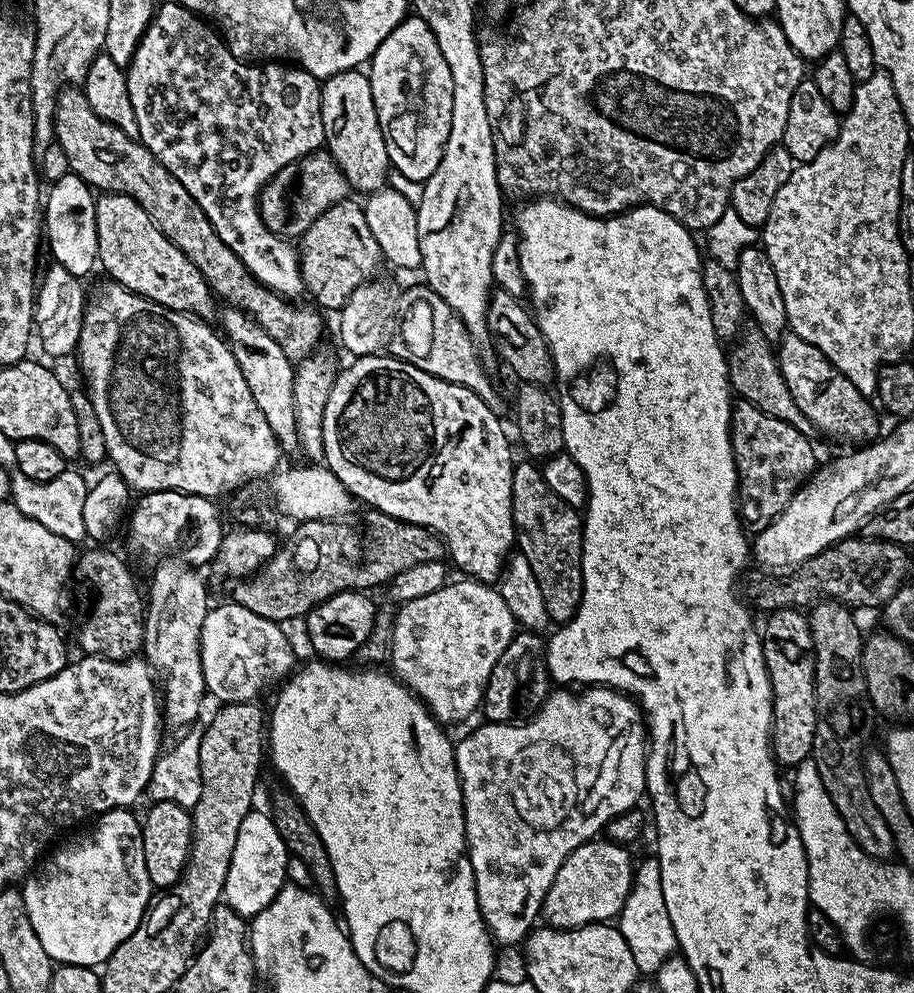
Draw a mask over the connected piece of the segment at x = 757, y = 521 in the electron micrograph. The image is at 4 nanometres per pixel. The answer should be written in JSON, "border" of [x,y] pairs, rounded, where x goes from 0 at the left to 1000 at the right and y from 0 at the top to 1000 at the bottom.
{"border":[[[812,402],[804,404],[801,413],[801,455],[805,458],[805,486],[807,488],[807,515],[811,525],[819,533],[836,532],[848,520],[856,518],[869,502],[869,497],[895,470],[893,455],[888,452],[889,444],[875,436],[869,429],[851,421],[842,421],[829,409]]]}

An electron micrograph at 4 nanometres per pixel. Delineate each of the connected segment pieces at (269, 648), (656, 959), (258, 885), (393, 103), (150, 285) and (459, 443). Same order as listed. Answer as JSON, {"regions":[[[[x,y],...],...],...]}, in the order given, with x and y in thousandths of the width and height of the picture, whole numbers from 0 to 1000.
{"regions":[[[[247,606],[229,611],[225,624],[220,632],[220,669],[221,679],[224,680],[224,691],[229,702],[237,701],[237,706],[246,709],[259,709],[266,705],[280,705],[284,693],[292,689],[305,690],[321,676],[325,668],[324,661],[319,658],[319,649],[310,636],[307,629],[301,624],[292,624],[278,614],[264,608]]],[[[709,864],[697,871],[693,894],[676,923],[676,934],[685,945],[685,951],[689,953],[697,978],[704,982],[707,980],[711,983],[720,979],[741,958],[740,942],[724,902],[722,869],[717,864]]],[[[283,816],[271,818],[260,836],[252,876],[248,877],[247,890],[243,896],[246,911],[269,926],[281,922],[299,907],[313,889],[316,867],[314,860],[306,837],[302,835],[296,823]]],[[[447,15],[421,38],[418,46],[414,46],[407,56],[400,76],[409,95],[409,107],[414,111],[414,123],[422,143],[426,166],[432,172],[434,169],[446,181],[469,181],[477,174],[477,168],[486,154],[486,144],[492,135],[497,83],[492,79],[492,66],[488,66],[488,58],[484,58],[484,50],[479,50],[479,42],[461,16]]],[[[135,195],[106,196],[105,239],[108,269],[114,269],[126,285],[171,306],[191,314],[207,315],[223,324],[231,323],[231,318],[237,317],[237,303],[217,268],[206,263],[204,256],[199,256],[190,244],[183,242],[164,216],[151,207],[151,203]]],[[[428,356],[395,359],[384,364],[381,372],[369,378],[365,389],[361,393],[361,401],[357,405],[357,417],[352,421],[352,445],[354,446],[353,466],[380,491],[381,496],[391,505],[394,504],[404,513],[430,520],[445,528],[456,528],[477,537],[486,546],[489,559],[495,560],[493,567],[504,572],[509,581],[525,585],[526,588],[542,589],[548,583],[558,557],[566,547],[563,524],[560,521],[559,483],[562,462],[560,451],[556,448],[556,439],[547,428],[548,420],[535,413],[532,405],[523,401],[519,393],[500,387],[489,387],[484,381],[475,381],[475,377],[466,377],[466,373],[457,373],[457,369],[445,367],[443,363],[434,363]]]]}

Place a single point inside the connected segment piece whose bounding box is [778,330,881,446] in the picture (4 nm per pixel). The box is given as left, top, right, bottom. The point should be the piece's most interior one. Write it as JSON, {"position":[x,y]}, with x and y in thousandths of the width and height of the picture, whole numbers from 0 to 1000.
{"position":[910,407]}

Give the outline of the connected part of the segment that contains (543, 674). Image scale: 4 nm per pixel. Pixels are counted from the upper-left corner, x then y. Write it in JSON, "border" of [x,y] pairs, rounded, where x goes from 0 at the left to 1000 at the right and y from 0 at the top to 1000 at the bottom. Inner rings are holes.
{"border":[[[566,635],[558,651],[540,667],[527,706],[528,724],[539,729],[558,729],[581,722],[602,700],[600,672],[595,670],[596,646],[585,635]]]}

